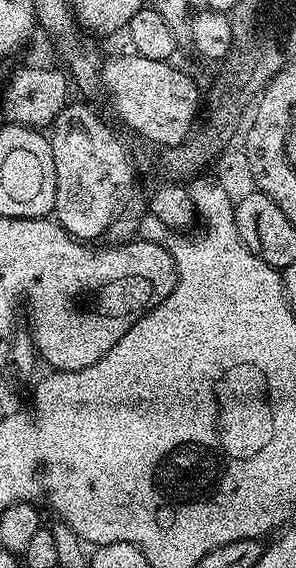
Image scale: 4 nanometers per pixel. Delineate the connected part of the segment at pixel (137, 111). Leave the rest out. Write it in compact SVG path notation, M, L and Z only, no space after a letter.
M135 52L107 57L102 64L100 86L106 89L118 118L130 130L135 130L142 138L155 142L158 148L180 145L190 137L200 118L200 100L198 104L197 86L169 61L146 59Z

